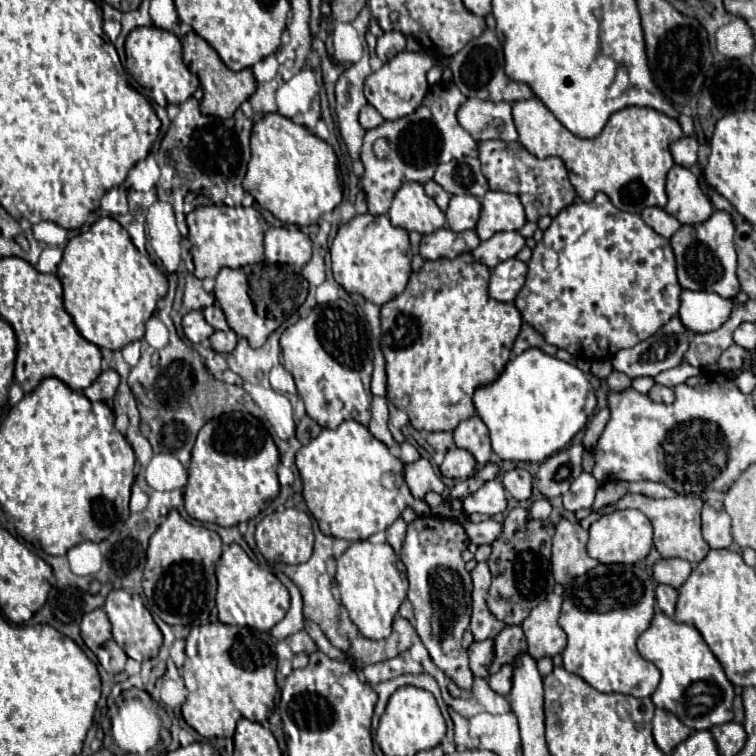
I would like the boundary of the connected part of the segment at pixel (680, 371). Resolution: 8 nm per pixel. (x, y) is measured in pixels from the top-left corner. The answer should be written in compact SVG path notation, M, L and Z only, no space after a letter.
M683 362L683 364L679 364L679 366L671 368L671 370L659 372L659 374L655 376L655 382L657 382L657 384L663 384L663 386L669 386L669 388L675 388L677 384L683 384L687 378L697 376L697 374L699 374L697 368L693 368L691 364Z

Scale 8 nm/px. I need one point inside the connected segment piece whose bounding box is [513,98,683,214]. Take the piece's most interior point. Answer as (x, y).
(629, 160)

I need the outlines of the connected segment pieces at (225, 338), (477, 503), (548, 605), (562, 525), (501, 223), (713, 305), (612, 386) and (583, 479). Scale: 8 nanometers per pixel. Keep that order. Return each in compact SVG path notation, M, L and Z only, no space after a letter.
M229 330L229 332L215 332L211 336L211 348L215 352L221 352L221 354L231 352L235 348L235 344L237 344L237 336L235 336L233 330Z
M499 480L485 482L485 486L481 486L477 492L463 498L463 510L467 514L479 512L483 516L495 516L501 514L505 508L507 508L507 496Z
M551 592L539 606L535 606L523 622L523 632L527 638L527 650L533 658L555 656L565 650L567 636L557 624L561 612L561 596Z
M565 516L559 518L555 524L555 536L553 536L553 576L559 584L569 584L573 578L585 574L599 562L593 560L587 550L587 530L579 522L569 522Z
M489 190L481 198L481 206L481 218L475 228L481 240L489 240L493 234L503 230L521 230L527 222L523 204L515 194Z
M683 290L679 318L693 332L709 332L717 330L717 326L729 318L731 308L733 302L729 298L721 298L719 294Z
M613 370L611 376L607 378L607 384L609 384L609 390L625 390L625 388L631 386L631 378L627 374Z
M583 472L577 480L573 480L571 488L563 494L563 506L569 512L577 512L581 508L591 508L597 488L599 488L599 482L593 478L593 474Z

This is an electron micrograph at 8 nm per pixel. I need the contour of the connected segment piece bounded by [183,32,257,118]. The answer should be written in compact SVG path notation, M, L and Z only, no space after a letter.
M189 32L183 42L183 62L189 66L193 74L199 76L201 90L203 90L203 100L201 100L201 112L209 116L219 116L219 118L231 118L235 110L255 92L255 78L251 68L245 68L241 72L229 70L219 54L205 42L201 40L195 32Z

